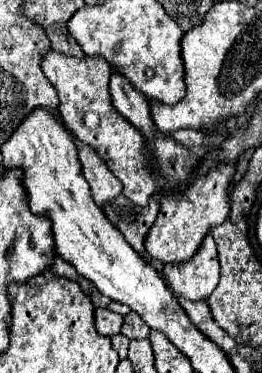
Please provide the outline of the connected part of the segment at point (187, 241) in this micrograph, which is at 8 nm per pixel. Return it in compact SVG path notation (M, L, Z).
M113 71L111 81L109 81L109 93L113 107L119 115L129 119L131 125L139 129L139 133L145 137L145 145L151 151L153 157L153 167L161 171L165 185L159 191L159 203L161 211L159 217L155 219L147 239L145 239L145 249L149 257L161 259L163 263L181 263L193 257L197 253L203 237L209 233L209 229L217 223L225 223L231 211L229 203L229 187L233 181L235 173L235 163L219 163L215 169L207 171L203 177L193 179L195 171L203 165L205 157L213 151L219 151L221 143L227 139L225 131L197 131L197 129L179 129L169 135L163 135L157 131L157 127L151 121L149 113L149 101L145 95L135 91L131 83Z

